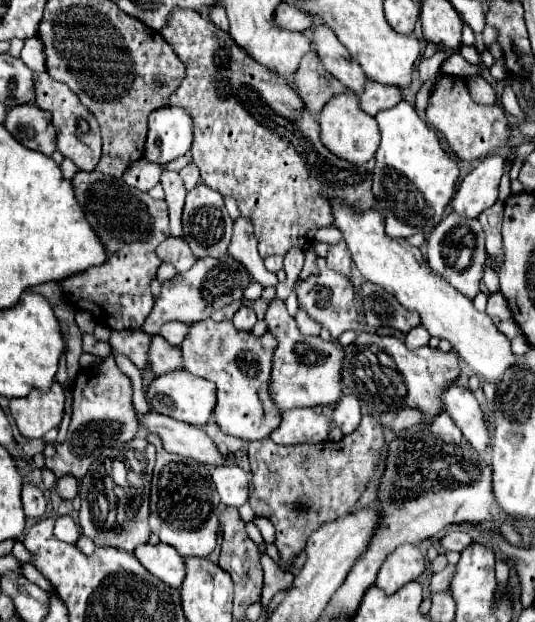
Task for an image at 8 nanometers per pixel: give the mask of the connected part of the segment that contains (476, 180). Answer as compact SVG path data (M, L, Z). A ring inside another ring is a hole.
M492 153L478 163L474 171L470 171L458 191L450 199L446 213L458 213L458 217L476 219L484 209L492 207L498 201L498 183L504 175L502 171L504 159L500 153Z

